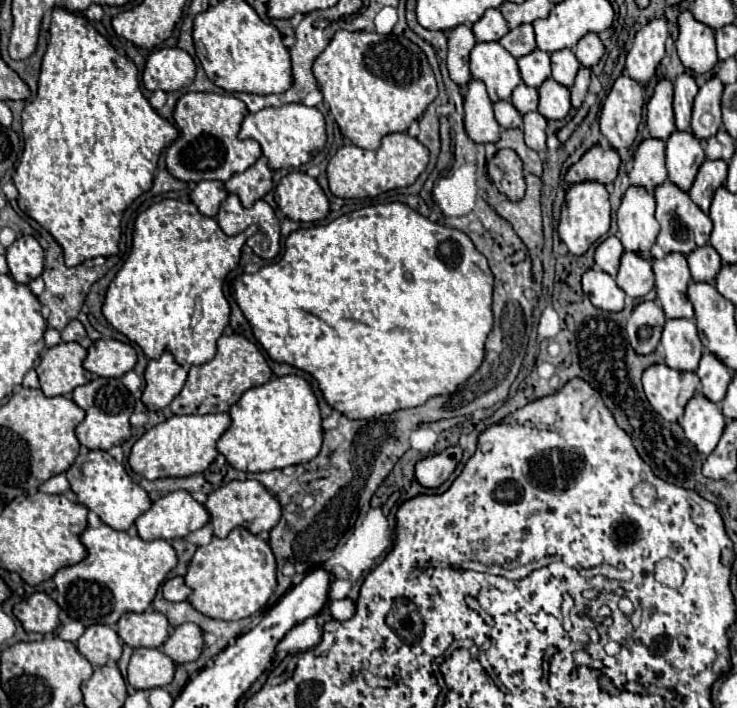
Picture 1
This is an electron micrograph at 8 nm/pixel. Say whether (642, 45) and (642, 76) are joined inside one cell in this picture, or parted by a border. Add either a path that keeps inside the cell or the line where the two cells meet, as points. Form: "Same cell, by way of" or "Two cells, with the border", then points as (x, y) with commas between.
Same cell, by way of (639, 60)

